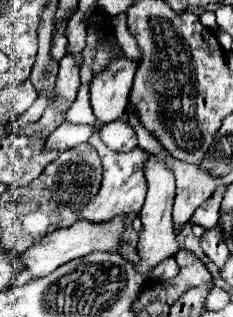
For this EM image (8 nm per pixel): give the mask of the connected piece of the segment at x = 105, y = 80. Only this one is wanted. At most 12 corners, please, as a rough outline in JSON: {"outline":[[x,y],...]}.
{"outline":[[118,56],[94,76],[90,106],[100,124],[124,116],[134,62]]}

